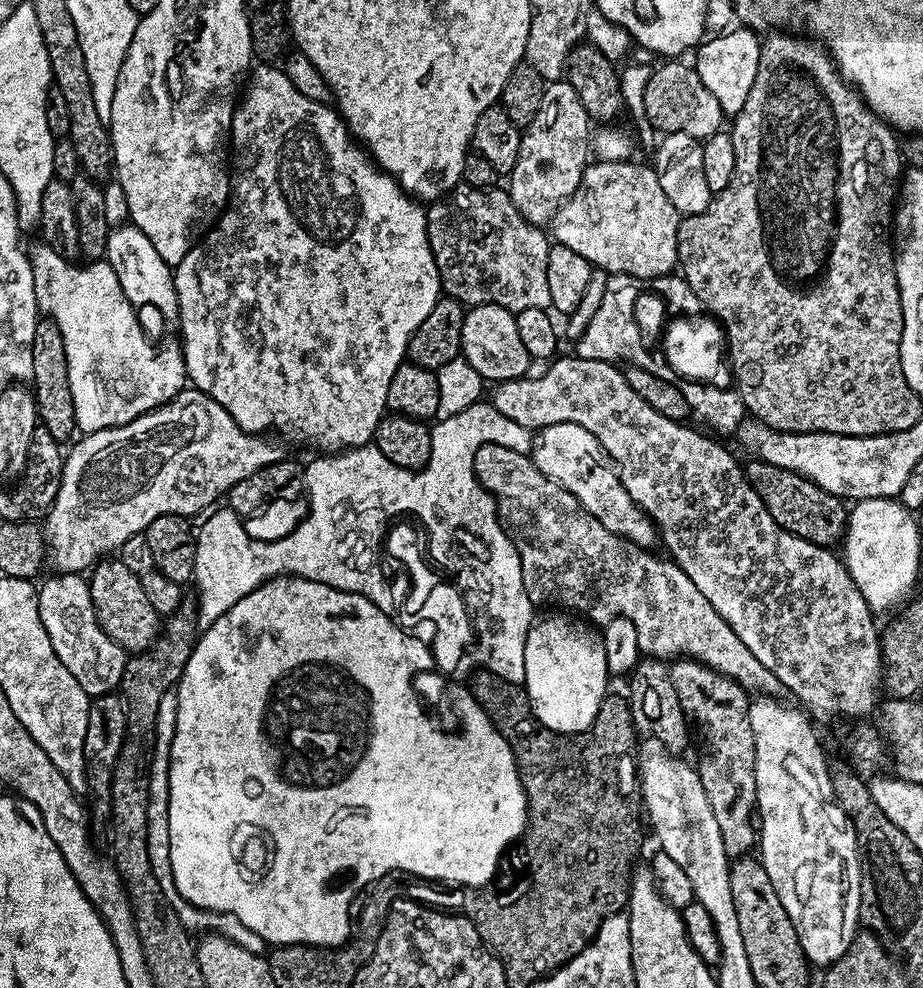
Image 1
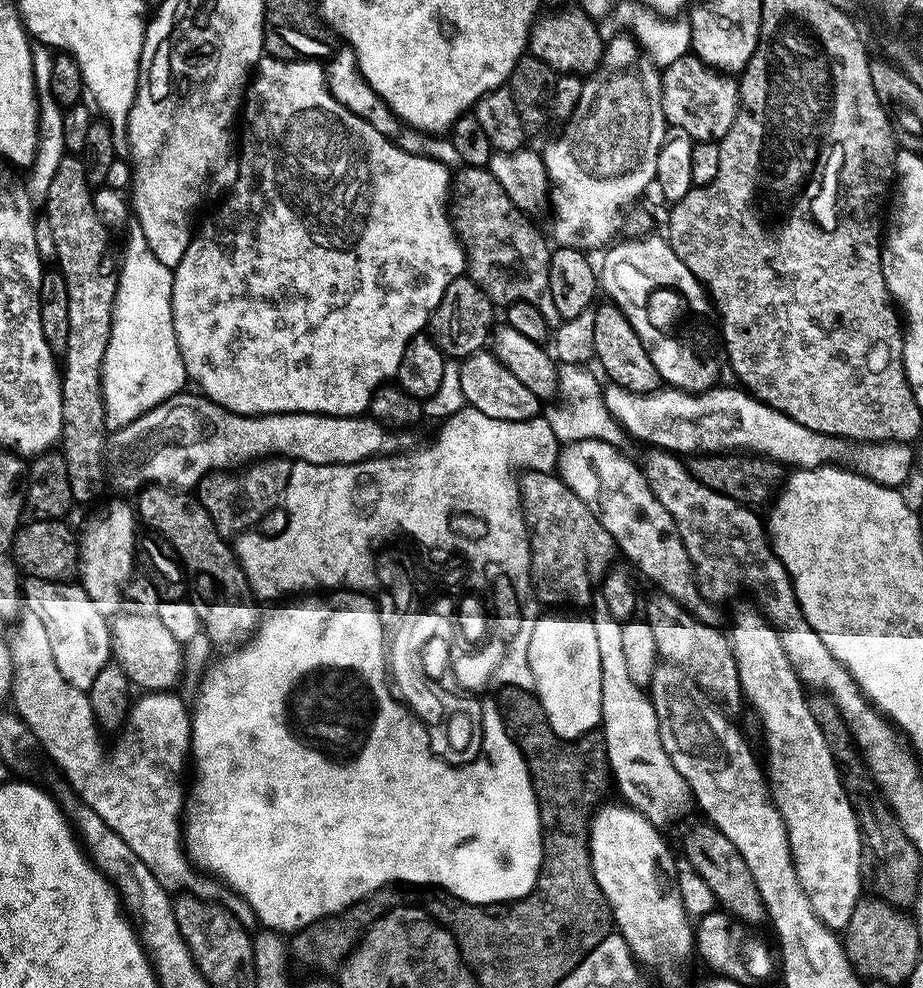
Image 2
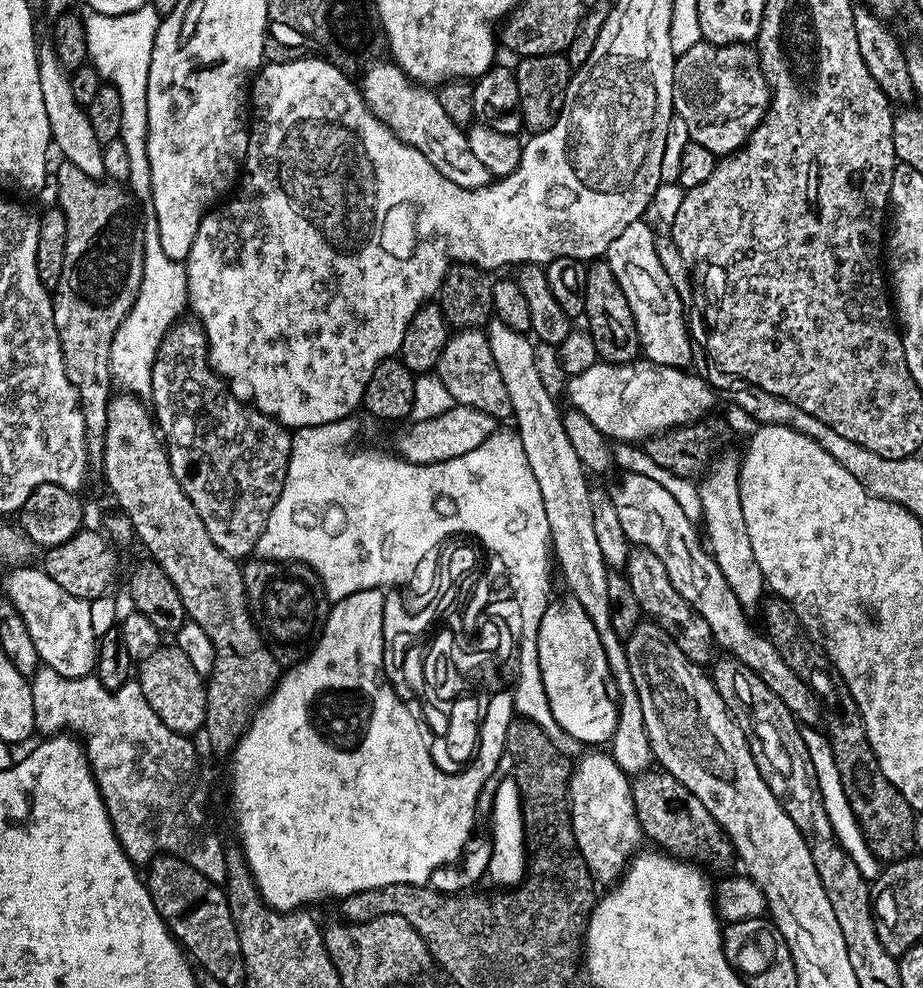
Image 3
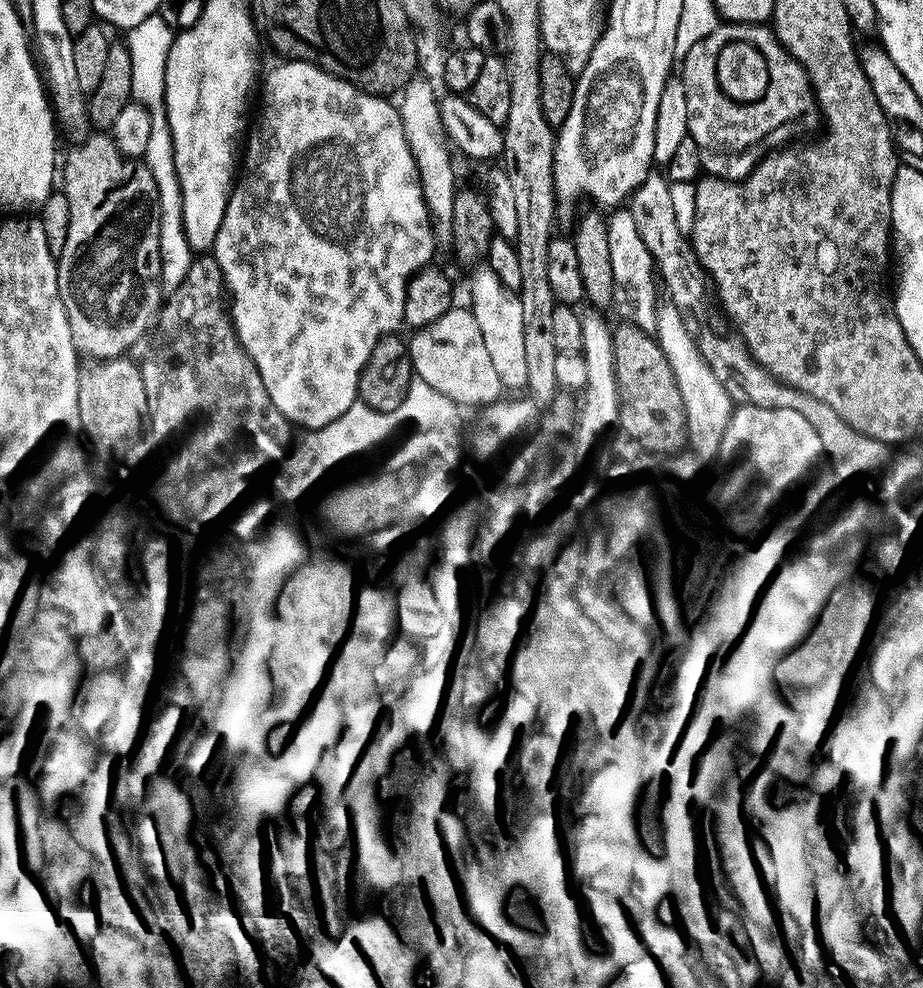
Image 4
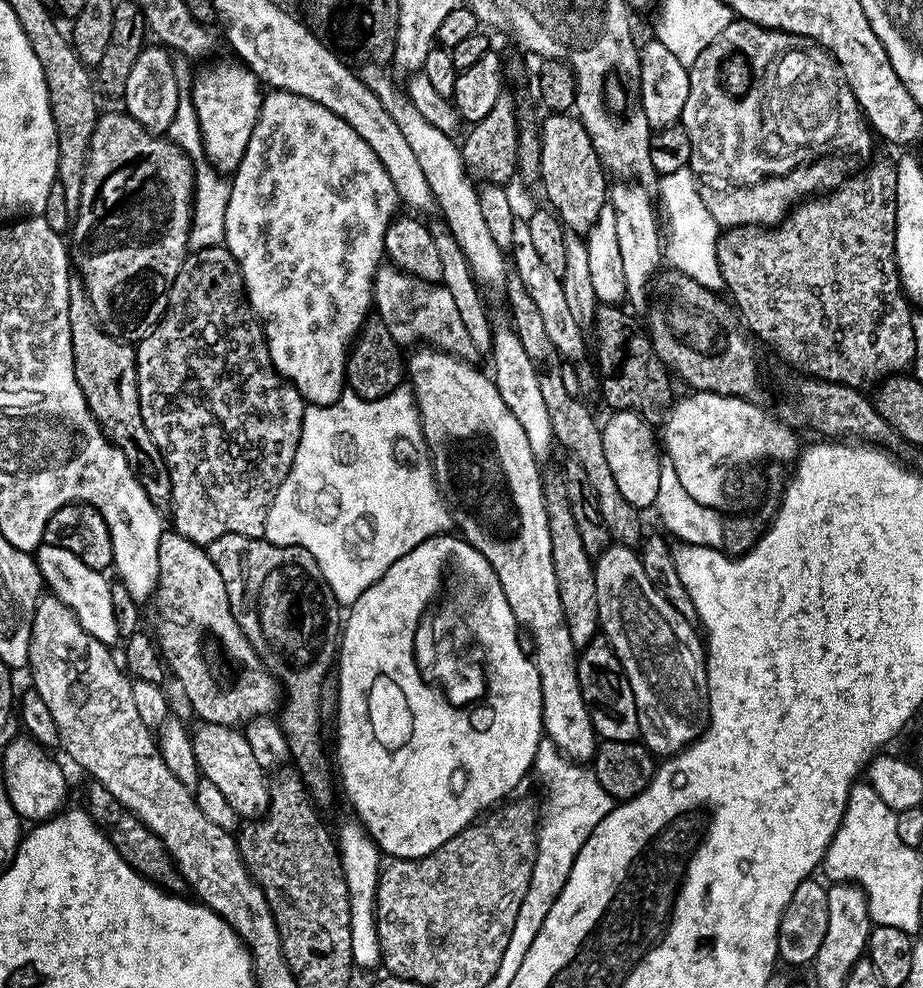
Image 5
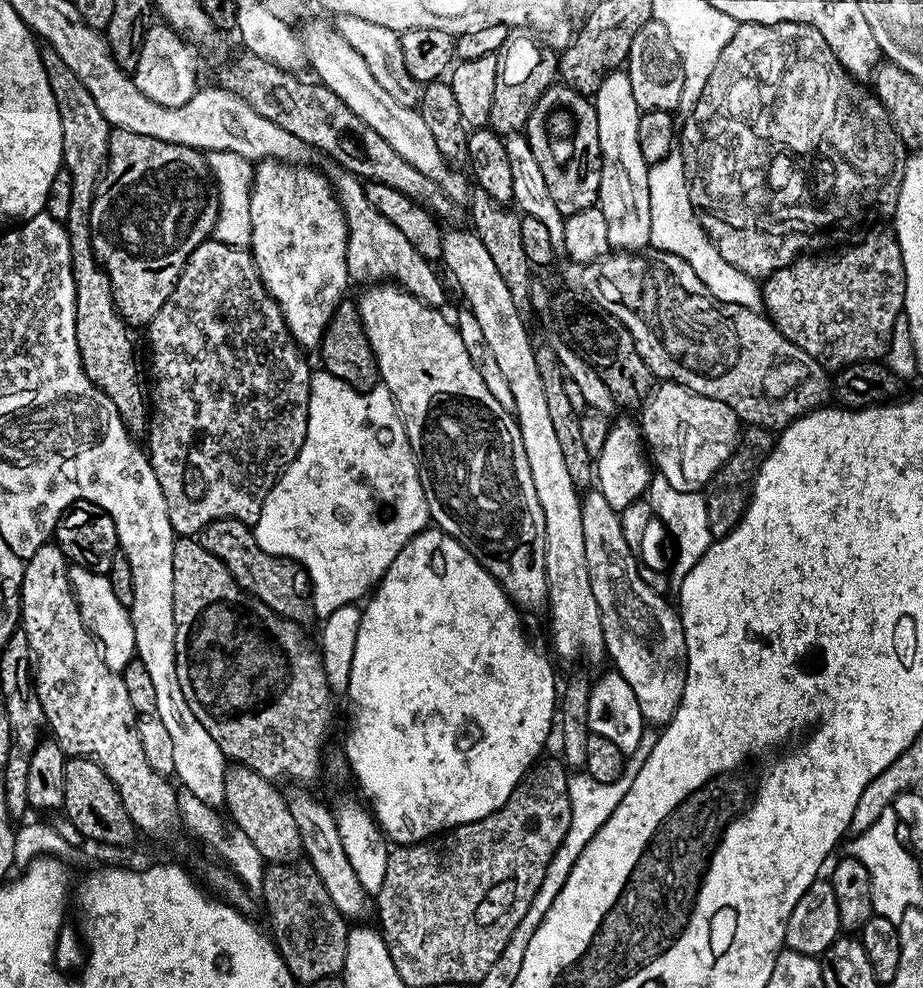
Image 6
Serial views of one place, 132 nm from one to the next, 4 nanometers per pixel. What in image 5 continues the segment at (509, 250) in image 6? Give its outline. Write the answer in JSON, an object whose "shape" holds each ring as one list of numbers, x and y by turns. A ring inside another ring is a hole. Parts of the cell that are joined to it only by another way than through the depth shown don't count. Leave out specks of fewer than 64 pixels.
{"shape":[[515,274,509,275,506,281,508,288,508,312,512,315,510,327,518,334,518,342,526,349,530,362,534,362,534,370,538,374,538,387,542,390,542,398,546,402,546,410,550,413,552,434,557,445,569,448,571,459,582,462,586,475,590,477,590,486,594,486,594,494,598,502,598,510,602,514,602,522,606,522,608,532,617,544,636,546,641,543,641,513,622,496,618,485,614,482,613,471,606,460,601,421,587,408,585,401,577,393,568,389,568,376,564,367,565,361,554,350,554,342,550,342,542,314,534,298,530,298,526,286,522,286,522,278]]}

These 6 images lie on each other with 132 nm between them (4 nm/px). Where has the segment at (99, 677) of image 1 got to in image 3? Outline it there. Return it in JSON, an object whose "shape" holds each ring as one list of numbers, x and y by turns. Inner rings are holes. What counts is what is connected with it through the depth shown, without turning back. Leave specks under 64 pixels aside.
{"shape":[[40,566,14,569,4,580,4,592,26,622,26,630,30,630,30,638,34,638,34,650,38,650,43,667,58,670,66,678,93,675,98,638,90,624,89,601,66,594]]}

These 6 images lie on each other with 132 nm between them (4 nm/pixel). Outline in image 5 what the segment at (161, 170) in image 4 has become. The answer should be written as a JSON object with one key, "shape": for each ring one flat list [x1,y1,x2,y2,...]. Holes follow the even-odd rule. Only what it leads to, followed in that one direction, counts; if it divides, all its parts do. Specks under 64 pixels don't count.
{"shape":[[191,98,181,99,166,136,173,144,178,145,181,150,188,153,188,158,192,161,192,170,196,177,196,187,192,190,192,229,188,235,188,247,192,250,215,248,222,240,222,226,226,222,230,184,221,173,217,172,216,167,204,155,204,143,200,137,198,114,194,110,194,102]]}

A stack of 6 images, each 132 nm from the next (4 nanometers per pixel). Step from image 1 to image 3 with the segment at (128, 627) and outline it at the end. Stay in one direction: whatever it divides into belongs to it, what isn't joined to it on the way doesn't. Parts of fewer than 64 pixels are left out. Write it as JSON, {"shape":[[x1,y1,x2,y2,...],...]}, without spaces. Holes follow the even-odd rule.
{"shape":[[161,646,138,664,138,683,142,694,146,694,146,702,150,702,150,710,162,718,162,722,170,730,179,732,181,736,191,737,204,724,204,716,209,715,206,702,206,680,194,670,182,650,175,646]]}

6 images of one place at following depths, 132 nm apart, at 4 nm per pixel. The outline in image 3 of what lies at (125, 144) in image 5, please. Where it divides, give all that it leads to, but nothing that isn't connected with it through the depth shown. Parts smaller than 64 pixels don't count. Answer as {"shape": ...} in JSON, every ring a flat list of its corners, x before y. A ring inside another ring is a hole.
{"shape":[[60,162,54,168,54,184,56,180,56,200,55,203,66,214,66,262,62,262,62,278,54,290,52,309,54,310,54,326,58,330,58,338,62,346,62,358,64,359,64,376,74,386,76,397,82,410,82,422,86,428,86,446,88,447,88,459,93,465,100,466,104,462,104,435,106,434,106,414,108,413,108,403,114,395,114,381,110,370,110,346,114,342,114,334,118,326,126,318,128,311,134,306,136,295,142,282,142,266,144,265,144,229,142,227,141,213,138,211,138,201,132,192,122,187,119,183,105,182,87,177,82,170,78,170,67,162]]}

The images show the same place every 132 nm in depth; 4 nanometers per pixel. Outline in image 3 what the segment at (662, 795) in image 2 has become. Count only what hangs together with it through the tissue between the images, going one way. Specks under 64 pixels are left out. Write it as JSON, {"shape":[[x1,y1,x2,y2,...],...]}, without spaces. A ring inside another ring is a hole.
{"shape":[[495,318,488,321,486,331,494,366,498,366,498,374,502,374,502,382,506,382,506,394,510,394,511,419,516,420,514,430,522,438,526,462,530,462,530,470,534,470,534,478,538,481,538,490,542,490,542,506,546,506,546,518,550,522,555,567,564,575,567,591,580,603,582,610,586,610,590,622,594,622,594,630,598,632,598,638,602,642,608,669,612,672,618,707,616,729,610,741,610,755,624,772,639,774,649,771,654,757,646,734,646,724,642,718,642,704,638,702,634,678,630,678,630,666,624,649,625,641,618,634,614,634,614,626,610,626,612,611,610,602,606,599,606,582,610,570,602,558,602,550,598,547,594,535,594,518,590,511,592,488,590,483,588,484,589,473,578,454,574,454,570,438,566,438,561,409,556,409,556,404,544,385,544,376,536,365,533,341,525,333,510,330,510,326]]}

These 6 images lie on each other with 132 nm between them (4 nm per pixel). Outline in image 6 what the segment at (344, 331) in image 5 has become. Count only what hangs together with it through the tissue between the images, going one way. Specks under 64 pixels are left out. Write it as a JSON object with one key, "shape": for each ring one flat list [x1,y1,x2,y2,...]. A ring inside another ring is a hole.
{"shape":[[261,160,259,163,255,165,253,174,252,174,252,196,250,198,250,230,252,231,252,243,250,245,250,251,252,253,252,261,256,263,256,269,258,270,258,274,262,278,262,282,266,286,266,290,269,294,274,298,274,302,278,302,278,306,282,310,282,318,286,322,286,326,290,330,290,334,292,337,296,339,297,344,300,345,301,349,309,350,308,348,312,348,312,350,319,349,320,339,324,336,324,331,326,330,326,326,330,322,330,318,334,314,334,310,337,306,340,305,341,300,345,299,346,293,344,292,348,288,348,284,350,285,350,277,348,275,348,220,344,217,344,209,334,191,333,185,330,183,329,177,328,180,323,176,320,172,315,172,312,168,300,168,304,166,297,166,292,162,281,162,278,160]]}

